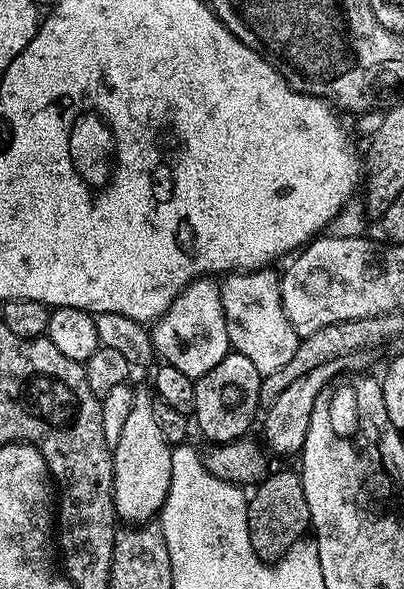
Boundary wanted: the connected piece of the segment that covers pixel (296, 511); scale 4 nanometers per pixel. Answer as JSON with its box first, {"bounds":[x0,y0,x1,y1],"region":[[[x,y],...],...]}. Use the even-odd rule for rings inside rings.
{"bounds":[247,471,311,562],"region":[[[296,471],[272,472],[252,489],[247,506],[251,546],[254,547],[255,554],[266,562],[275,562],[283,554],[287,554],[287,550],[291,550],[291,546],[295,546],[295,542],[302,539],[311,528],[307,494],[303,494],[300,475]]]}

